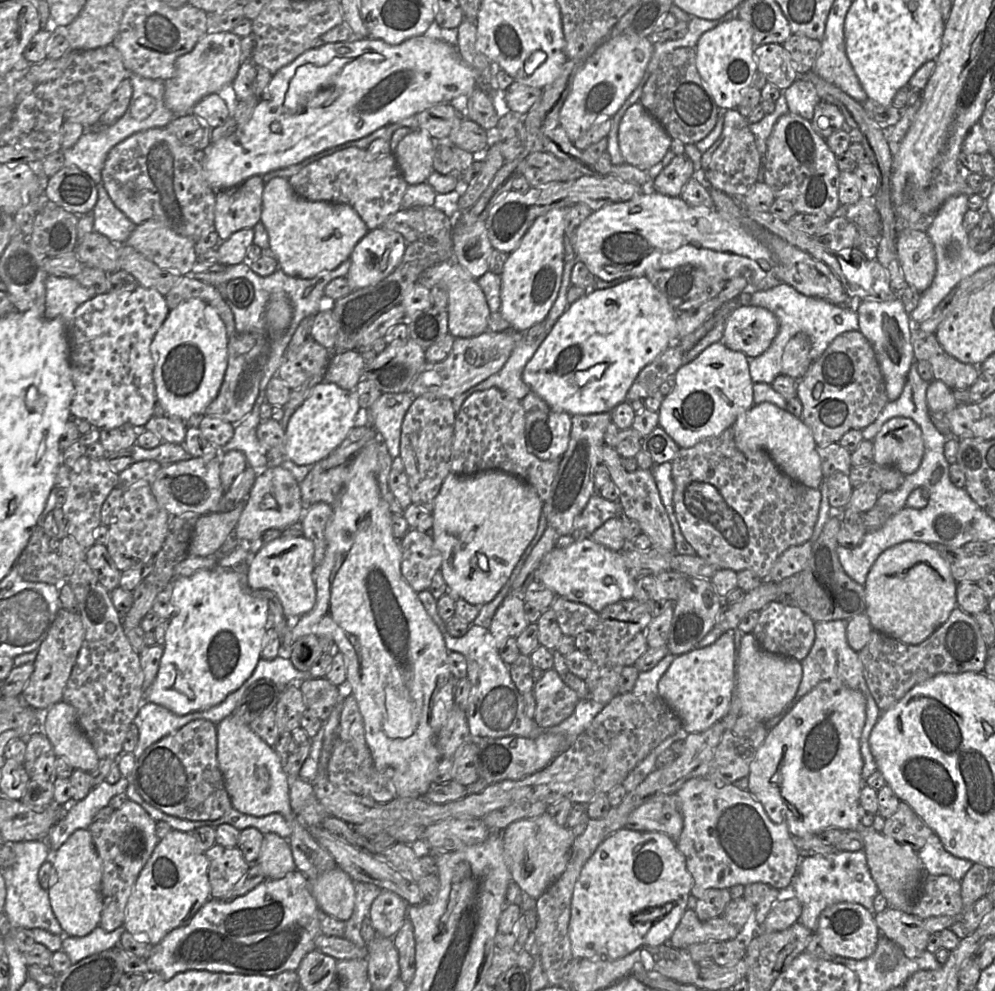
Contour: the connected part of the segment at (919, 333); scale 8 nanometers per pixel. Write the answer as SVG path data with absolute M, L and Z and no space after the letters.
M914 327L911 342L915 360L929 362L933 378L942 381L952 390L969 389L979 377L979 366L962 363L949 355L940 345L935 333Z

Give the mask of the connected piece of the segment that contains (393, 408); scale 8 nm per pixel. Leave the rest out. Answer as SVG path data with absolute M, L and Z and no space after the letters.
M410 392L382 393L358 420L357 425L374 427L392 458L400 454L401 426L414 398Z

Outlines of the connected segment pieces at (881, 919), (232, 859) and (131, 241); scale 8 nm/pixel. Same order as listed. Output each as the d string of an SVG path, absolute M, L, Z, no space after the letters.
M889 907L876 913L874 918L880 932L897 944L908 958L917 958L927 949L926 946L931 934L925 929L924 919Z
M215 844L205 851L209 860L211 898L222 899L247 874L250 864L238 847L227 848Z
M144 222L140 225L137 225L128 237L128 239L126 240L126 242L124 244L118 245L131 246L144 257L146 257L148 260L155 263L161 269L165 269L170 272L175 272L180 276L186 276L188 273L192 271L192 268L196 264L197 255L195 253L195 241L174 232L167 226L158 222Z

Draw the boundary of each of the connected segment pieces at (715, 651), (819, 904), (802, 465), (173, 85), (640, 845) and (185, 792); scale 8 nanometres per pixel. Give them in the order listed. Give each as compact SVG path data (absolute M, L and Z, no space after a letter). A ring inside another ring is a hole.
M734 630L724 632L714 643L703 648L675 656L658 682L658 694L678 715L682 728L690 733L703 732L720 721L727 712L735 691L735 640Z
M864 850L835 851L831 854L802 858L792 881L792 893L802 905L799 921L812 932L816 932L822 911L841 902L858 903L874 911L874 899L879 892L874 882Z
M770 402L754 404L737 417L732 425L737 448L742 451L765 450L775 464L793 480L810 488L820 487L823 479L820 457L810 428L786 409Z
M207 32L194 49L176 59L175 74L165 82L164 103L175 115L183 116L191 113L193 107L205 96L218 93L226 85L232 84L241 66L241 39L230 32Z
M622 828L612 835L608 836L595 850L593 855L583 866L581 873L574 886L572 900L571 900L571 914L568 925L568 934L571 943L571 951L576 959L590 959L590 960L617 960L628 954L634 952L642 946L660 946L668 944L672 934L679 925L684 913L687 910L688 898L693 887L693 877L686 867L686 859L679 851L676 843L666 834L662 832L639 832L628 828ZM649 910L661 910L660 917L653 921L634 921L634 917L638 914Z
M197 719L149 746L136 759L132 773L127 777L138 794L163 813L184 820L217 820L232 808L224 778L217 761L217 730L211 721Z

